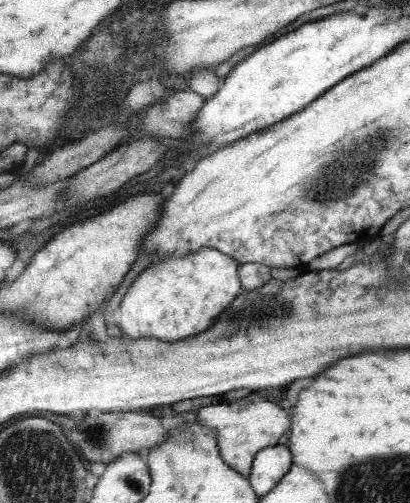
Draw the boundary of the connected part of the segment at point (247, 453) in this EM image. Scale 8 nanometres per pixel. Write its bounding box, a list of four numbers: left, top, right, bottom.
[195,399,290,478]

